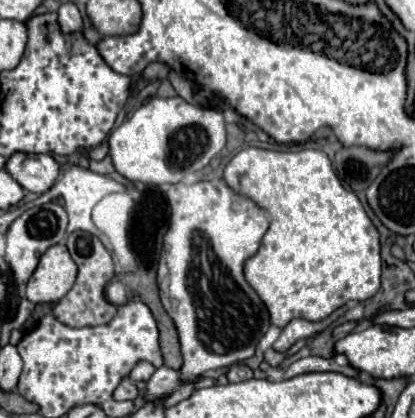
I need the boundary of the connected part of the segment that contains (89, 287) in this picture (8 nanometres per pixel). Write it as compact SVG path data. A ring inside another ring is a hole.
M72 232L68 236L68 252L78 266L78 276L76 276L76 282L70 288L70 292L52 306L52 314L56 316L56 320L60 320L62 324L66 324L70 328L106 324L116 314L116 306L110 304L104 296L104 286L114 276L114 262L112 262L110 252L102 246L102 242L96 236L92 236L88 232Z

